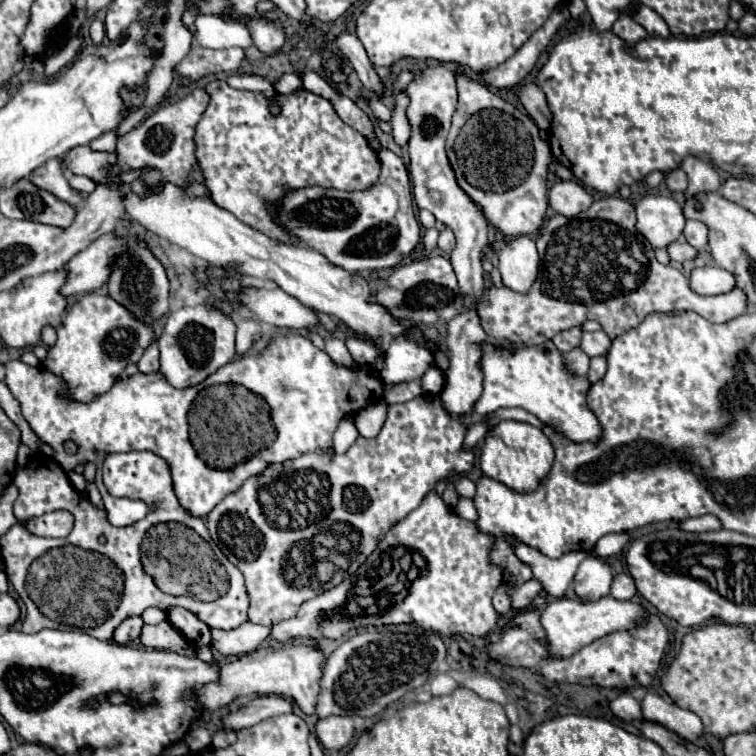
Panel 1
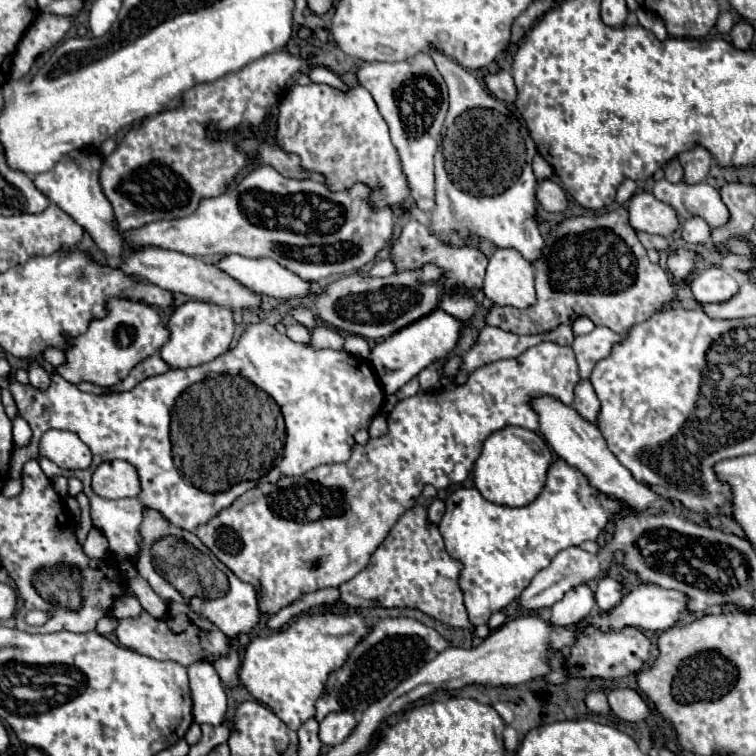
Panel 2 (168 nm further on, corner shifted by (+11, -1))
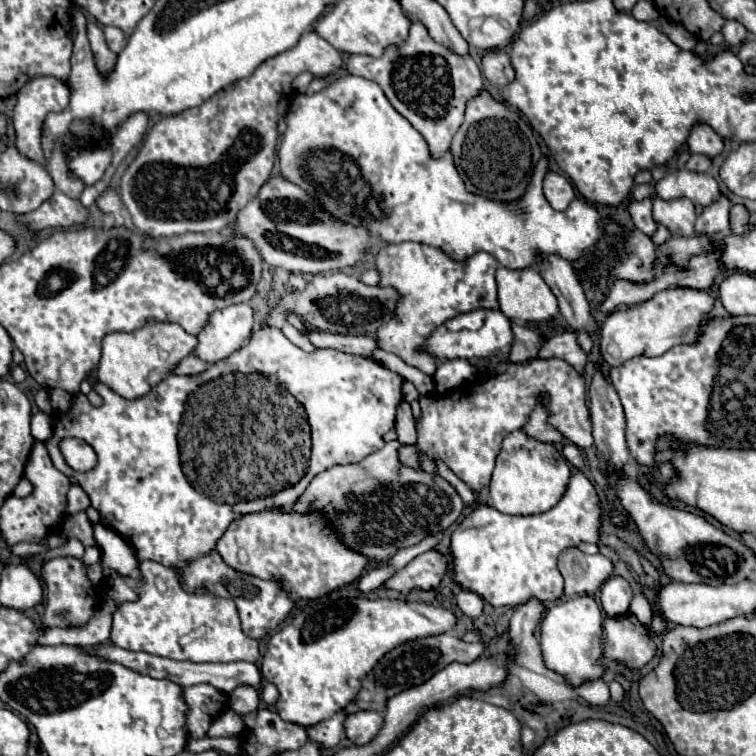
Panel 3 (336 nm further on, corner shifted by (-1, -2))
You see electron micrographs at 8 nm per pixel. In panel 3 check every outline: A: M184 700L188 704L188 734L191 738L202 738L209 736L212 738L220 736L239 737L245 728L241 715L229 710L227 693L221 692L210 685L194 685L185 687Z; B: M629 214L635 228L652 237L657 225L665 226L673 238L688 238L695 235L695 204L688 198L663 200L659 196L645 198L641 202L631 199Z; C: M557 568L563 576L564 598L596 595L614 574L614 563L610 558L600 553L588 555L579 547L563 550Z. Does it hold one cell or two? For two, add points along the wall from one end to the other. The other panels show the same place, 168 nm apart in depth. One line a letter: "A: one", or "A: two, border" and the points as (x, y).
A: two, border (228, 710), (223, 711), (209, 725), (207, 734)
B: two, border (652, 197), (651, 212), (652, 219), (656, 225)
C: one

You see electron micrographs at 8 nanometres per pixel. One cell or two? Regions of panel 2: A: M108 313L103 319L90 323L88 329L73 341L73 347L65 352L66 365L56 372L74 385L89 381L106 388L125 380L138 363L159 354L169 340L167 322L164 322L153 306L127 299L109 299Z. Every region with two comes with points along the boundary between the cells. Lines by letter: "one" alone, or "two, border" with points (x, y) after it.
A: one

